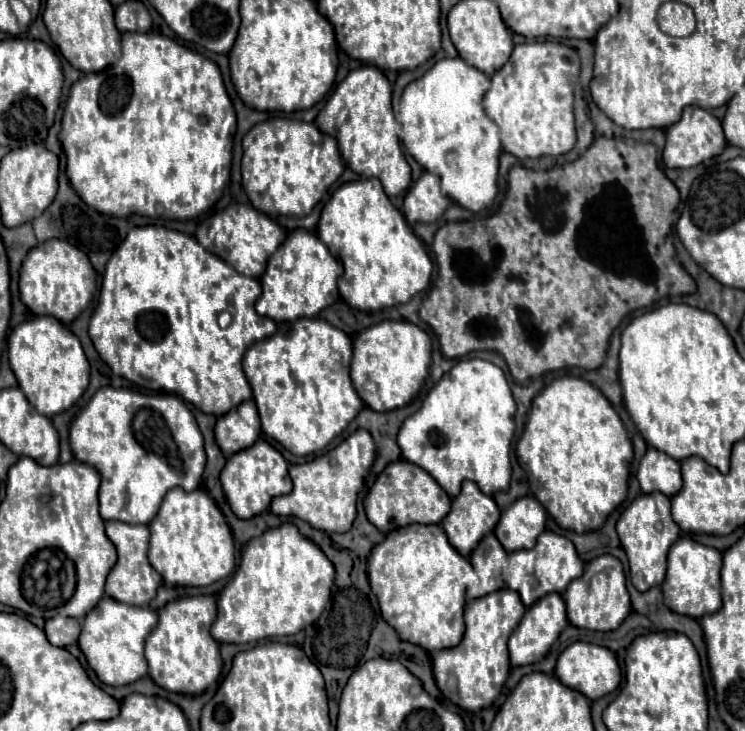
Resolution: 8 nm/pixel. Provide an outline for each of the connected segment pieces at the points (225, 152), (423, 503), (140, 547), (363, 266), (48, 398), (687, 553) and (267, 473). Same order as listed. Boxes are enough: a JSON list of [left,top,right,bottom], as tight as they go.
[[59,31,237,219],[365,459,451,533],[105,521,161,605],[313,177,433,311],[7,315,89,417],[663,539,721,619],[221,439,291,519]]

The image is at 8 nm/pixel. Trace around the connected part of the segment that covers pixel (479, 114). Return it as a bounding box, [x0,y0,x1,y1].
[399,57,501,213]

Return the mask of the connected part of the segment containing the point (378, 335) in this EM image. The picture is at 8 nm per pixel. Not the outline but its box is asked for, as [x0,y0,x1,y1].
[351,321,431,411]

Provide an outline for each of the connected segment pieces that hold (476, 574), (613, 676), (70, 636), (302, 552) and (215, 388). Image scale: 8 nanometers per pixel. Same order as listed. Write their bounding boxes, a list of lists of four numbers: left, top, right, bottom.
[[465,533,507,601],[555,641,622,699],[45,615,81,647],[211,523,335,643],[89,225,277,415]]

